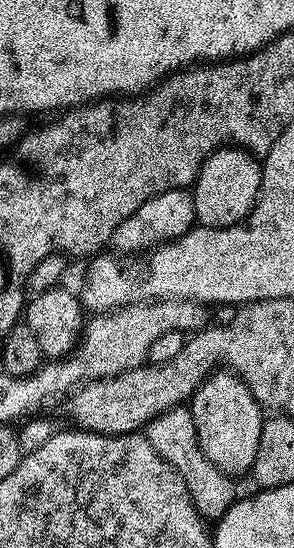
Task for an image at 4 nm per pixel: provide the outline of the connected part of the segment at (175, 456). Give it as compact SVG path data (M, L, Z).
M180 406L170 408L165 414L153 418L145 429L145 435L149 446L169 462L181 474L189 494L193 498L193 506L208 522L218 522L229 510L229 506L235 503L237 493L235 493L236 481L230 476L226 476L209 458L205 458L205 450L201 450L201 442L197 438L197 426L193 422L193 414L190 407Z

